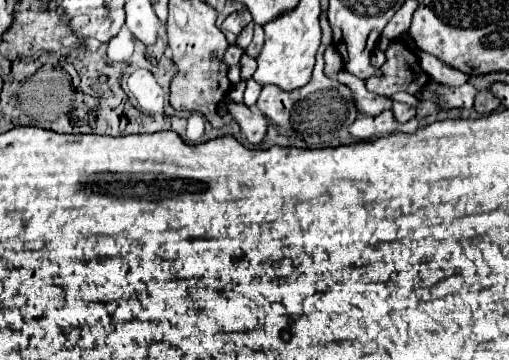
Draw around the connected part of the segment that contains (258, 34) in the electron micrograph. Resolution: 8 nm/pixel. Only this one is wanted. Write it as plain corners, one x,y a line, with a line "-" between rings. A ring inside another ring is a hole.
255,24
255,30
253,30
253,32
255,32
253,42
249,44
249,48
247,48
245,52
247,52
247,54
251,54
253,58
257,58
257,56
261,54
261,50
263,50
263,44
265,44
265,42
263,42
263,28
261,28
259,24

